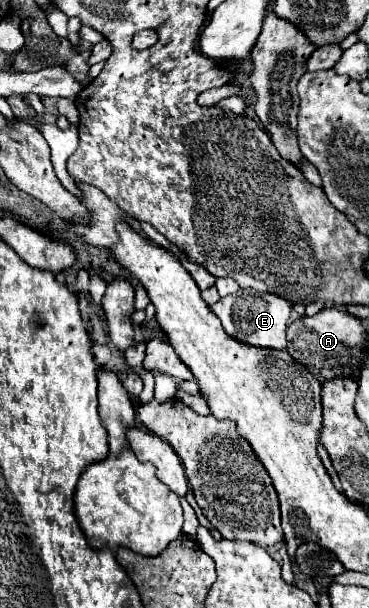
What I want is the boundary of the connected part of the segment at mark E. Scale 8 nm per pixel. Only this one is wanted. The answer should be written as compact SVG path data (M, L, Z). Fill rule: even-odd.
M239 289L233 295L227 295L225 299L219 299L215 305L211 305L211 311L221 319L223 329L227 335L233 335L233 339L263 347L263 349L285 349L285 329L291 313L291 303L279 295L273 293L257 293L251 289Z

